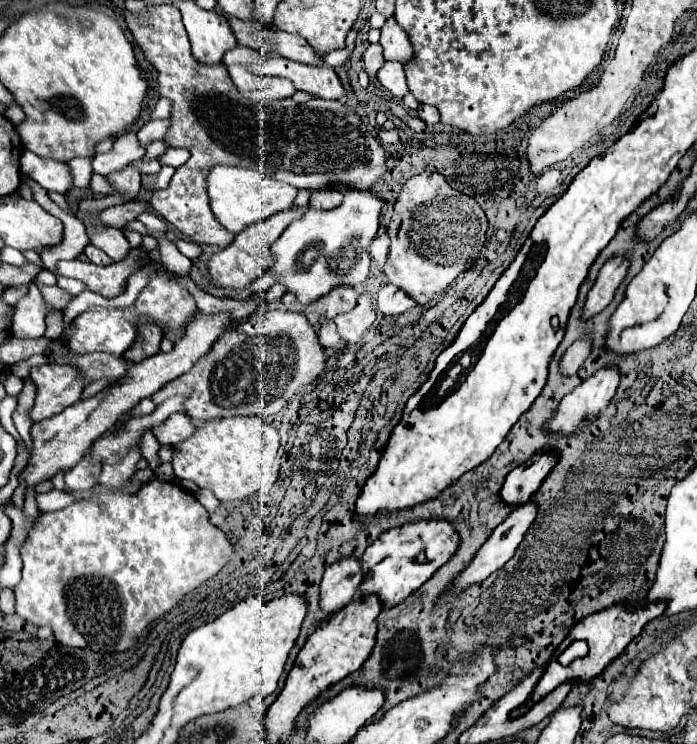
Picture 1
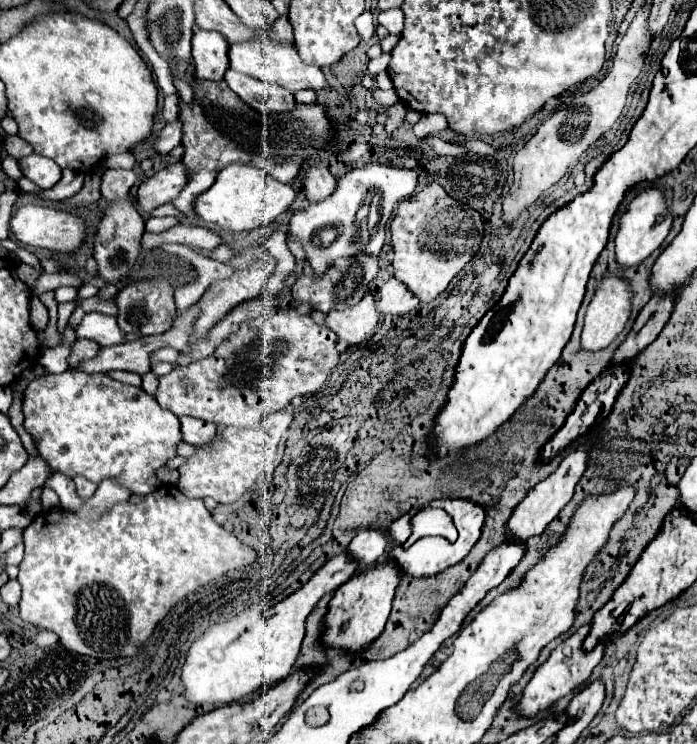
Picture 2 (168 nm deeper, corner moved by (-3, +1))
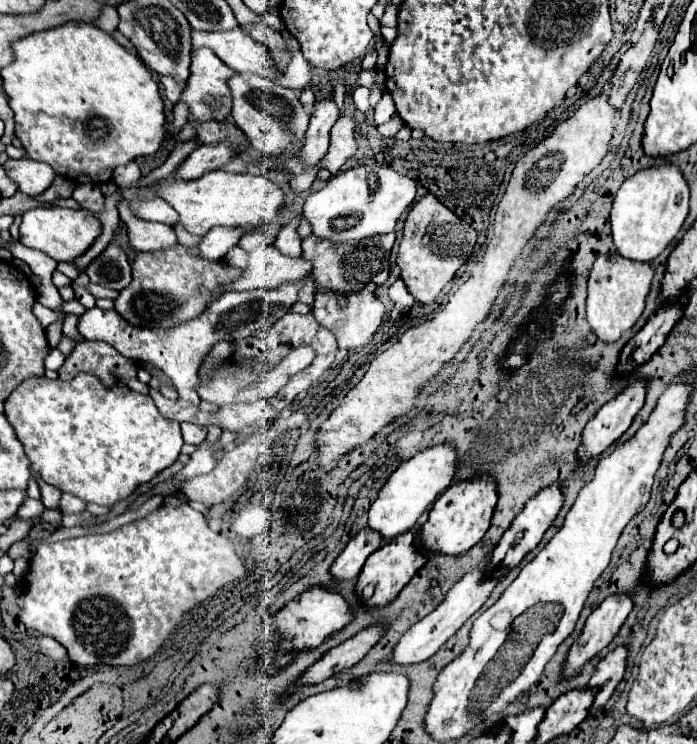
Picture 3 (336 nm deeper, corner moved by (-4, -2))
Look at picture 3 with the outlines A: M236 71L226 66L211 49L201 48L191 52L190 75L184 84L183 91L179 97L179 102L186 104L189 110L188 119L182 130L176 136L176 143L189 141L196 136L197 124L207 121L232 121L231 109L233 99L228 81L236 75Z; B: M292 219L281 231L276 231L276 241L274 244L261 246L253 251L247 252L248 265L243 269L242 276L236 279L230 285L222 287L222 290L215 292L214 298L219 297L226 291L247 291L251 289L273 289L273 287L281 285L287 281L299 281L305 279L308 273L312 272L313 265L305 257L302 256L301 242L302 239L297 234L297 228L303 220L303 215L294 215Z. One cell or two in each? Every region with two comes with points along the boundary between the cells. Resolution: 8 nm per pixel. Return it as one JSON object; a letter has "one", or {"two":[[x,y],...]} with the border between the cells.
{"A":"one","B":{"two":[[273,245],[283,254],[300,257]]}}

